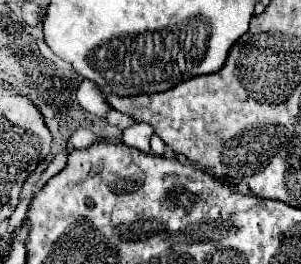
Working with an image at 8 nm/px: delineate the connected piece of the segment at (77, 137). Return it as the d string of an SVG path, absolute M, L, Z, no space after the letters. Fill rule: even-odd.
M78 129L72 133L70 137L70 147L72 149L88 149L94 143L100 143L102 137L96 137L94 133L90 133L88 129Z

